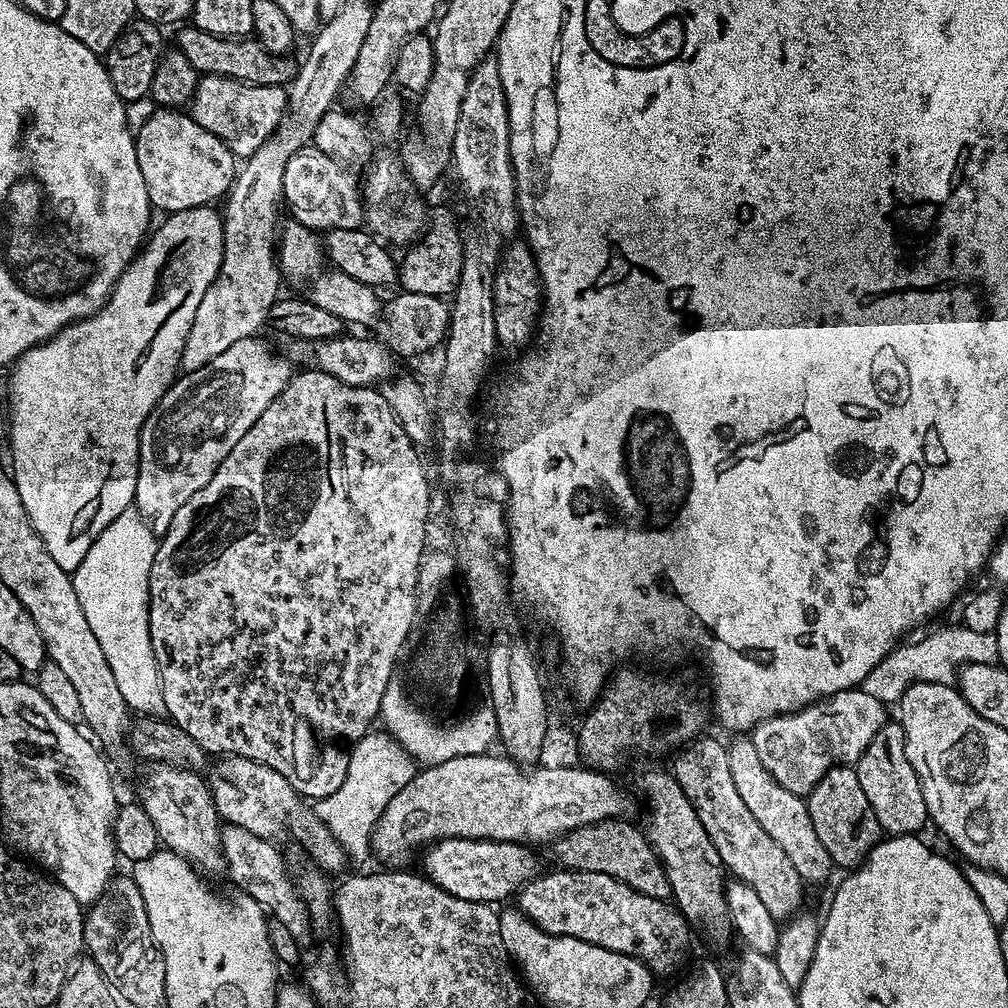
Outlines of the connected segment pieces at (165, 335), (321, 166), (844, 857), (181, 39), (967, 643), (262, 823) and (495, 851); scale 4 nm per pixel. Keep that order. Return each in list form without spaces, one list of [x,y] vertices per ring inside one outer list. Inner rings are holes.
[[[205,206],[202,208],[191,208],[190,210],[182,210],[181,212],[173,212],[163,217],[164,221],[160,224],[160,229],[151,233],[150,239],[141,247],[137,256],[128,263],[128,269],[118,278],[118,282],[112,288],[112,292],[108,295],[108,300],[102,308],[99,308],[87,320],[80,320],[76,324],[67,324],[58,334],[54,334],[49,340],[45,340],[43,344],[34,346],[30,350],[26,350],[11,365],[12,377],[8,380],[8,440],[12,443],[12,464],[10,463],[10,475],[18,490],[18,498],[22,498],[22,506],[26,506],[26,514],[30,518],[30,522],[34,526],[34,530],[38,534],[38,538],[42,538],[42,542],[46,546],[46,550],[50,550],[54,562],[58,562],[58,566],[62,566],[62,570],[66,570],[69,574],[76,571],[78,565],[82,562],[82,558],[86,558],[86,554],[90,550],[90,546],[94,546],[94,542],[98,538],[98,534],[102,534],[102,530],[106,530],[106,526],[110,526],[110,522],[114,522],[118,518],[118,514],[122,514],[122,510],[133,507],[136,498],[136,487],[138,486],[138,462],[140,461],[140,431],[146,422],[146,418],[154,410],[154,406],[158,406],[158,402],[166,394],[166,390],[171,388],[177,379],[178,373],[181,371],[180,359],[182,358],[183,347],[186,344],[187,335],[190,333],[191,324],[194,322],[194,316],[201,305],[202,296],[206,294],[206,290],[216,280],[219,267],[222,266],[223,246],[224,246],[224,217],[219,211],[215,212],[215,207]]]
[[[311,146],[298,150],[286,162],[283,203],[292,213],[291,219],[313,230],[359,228],[364,220],[362,188],[345,165]]]
[[[855,767],[831,768],[818,782],[818,786],[814,786],[814,790],[808,793],[806,801],[815,833],[822,845],[826,846],[833,865],[843,870],[859,868],[874,845],[880,843],[882,833],[878,818],[858,782]]]
[[[184,26],[176,36],[175,47],[190,61],[197,74],[205,76],[225,76],[240,80],[244,84],[271,84],[284,86],[295,76],[297,61],[288,59],[287,55],[276,56],[268,52],[254,38],[225,38],[206,34],[206,30],[195,26]],[[188,27],[188,28],[184,28]],[[184,28],[184,29],[183,29]]]
[[[963,626],[940,628],[929,636],[921,638],[917,644],[904,644],[892,649],[870,674],[866,674],[862,690],[873,698],[878,698],[885,706],[895,705],[906,694],[912,684],[930,682],[931,684],[955,685],[958,673],[966,664],[995,664],[996,638],[991,632],[979,632]]]
[[[225,756],[217,761],[216,769],[215,764],[211,769],[210,787],[214,806],[225,825],[242,826],[250,830],[250,834],[258,834],[258,838],[271,841],[275,841],[276,836],[284,836],[289,832],[308,851],[308,856],[312,859],[309,861],[315,867],[333,874],[343,866],[344,860],[346,861],[343,846],[317,818],[305,797],[296,792],[291,782],[278,774],[278,770],[270,770],[270,766],[262,762],[241,756]]]
[[[446,838],[438,840],[435,844],[427,845],[423,849],[424,869],[423,875],[448,894],[456,898],[466,899],[467,902],[476,902],[499,905],[499,900],[507,896],[515,897],[520,889],[525,888],[528,883],[541,875],[540,860],[535,856],[531,847],[523,844],[511,844],[501,840],[475,840],[474,838]]]

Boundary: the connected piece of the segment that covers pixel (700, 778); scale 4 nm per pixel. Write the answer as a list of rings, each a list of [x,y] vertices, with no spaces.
[[[693,739],[687,745],[688,760],[674,761],[670,771],[682,786],[686,798],[690,798],[698,814],[698,822],[706,826],[706,834],[710,834],[710,842],[714,842],[714,850],[718,850],[718,858],[722,858],[725,869],[758,893],[758,898],[774,919],[787,922],[801,911],[806,883],[794,870],[790,859],[786,858],[785,851],[762,830],[742,802],[730,774],[727,747],[716,740],[700,739]]]

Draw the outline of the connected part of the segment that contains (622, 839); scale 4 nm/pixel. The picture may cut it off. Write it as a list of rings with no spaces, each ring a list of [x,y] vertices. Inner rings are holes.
[[[617,818],[615,820],[603,820],[590,826],[582,826],[573,832],[566,832],[555,841],[557,865],[568,870],[577,872],[597,872],[598,874],[610,874],[618,882],[630,886],[635,892],[646,894],[655,900],[667,901],[672,895],[672,887],[666,878],[666,870],[658,858],[658,854],[652,848],[652,843],[648,840],[643,831],[640,832],[632,824],[627,824],[627,819]]]

